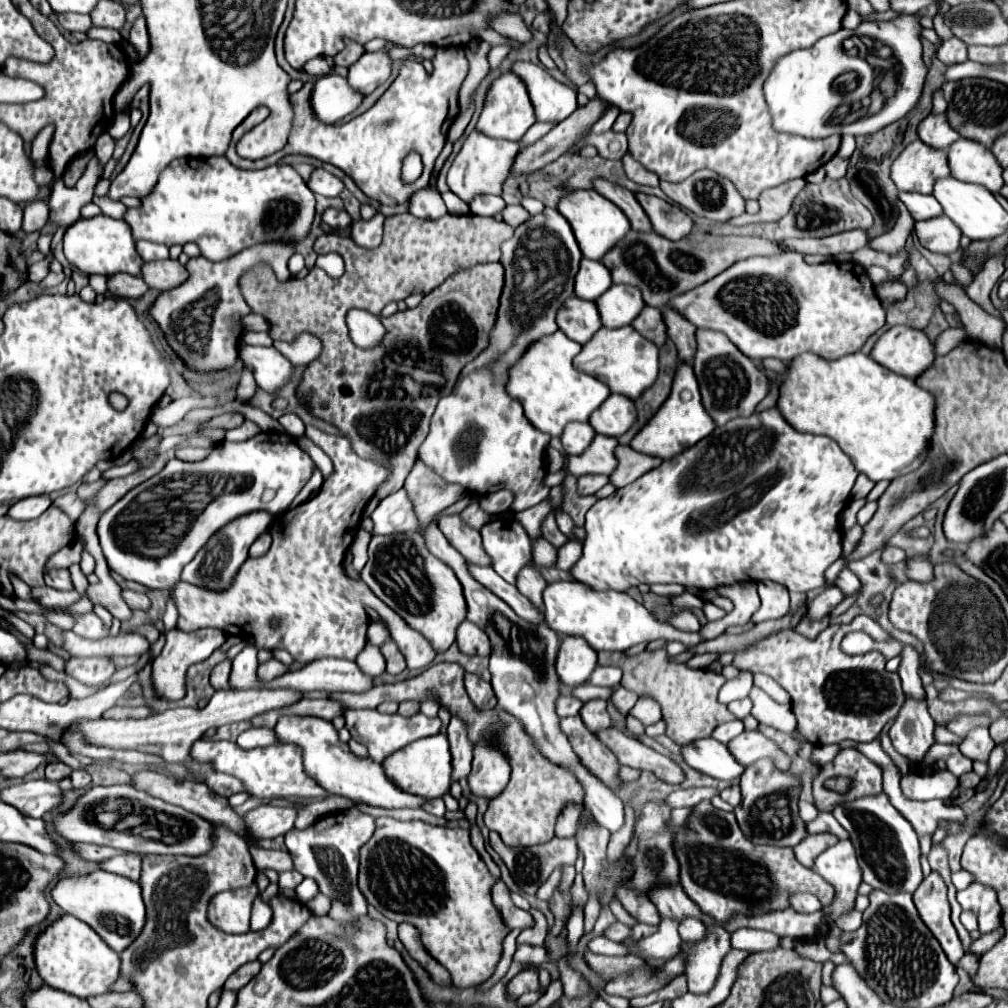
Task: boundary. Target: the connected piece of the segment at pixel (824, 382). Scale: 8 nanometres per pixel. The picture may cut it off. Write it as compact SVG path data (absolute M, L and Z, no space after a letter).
M803 353L787 363L775 407L793 429L825 435L841 445L855 469L871 481L891 481L923 463L933 433L935 399L913 379L881 367L865 353L835 361Z

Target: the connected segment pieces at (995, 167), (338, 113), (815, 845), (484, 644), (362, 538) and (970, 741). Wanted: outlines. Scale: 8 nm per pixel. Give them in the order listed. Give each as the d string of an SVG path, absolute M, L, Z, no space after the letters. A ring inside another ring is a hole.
M961 137L959 141L955 141L955 145L951 145L947 153L951 177L983 185L993 193L1003 187L1001 165L993 157L993 153L989 149L983 149L983 145L979 145L977 141L967 141L965 137Z
M329 73L315 81L311 105L321 121L337 123L353 113L363 103L363 99L365 95L357 89L351 89L347 77Z
M819 833L819 835L807 835L799 845L793 847L795 857L799 863L803 863L805 867L813 867L815 857L825 851L827 847L835 845L839 839L833 833Z
M463 621L459 625L457 645L465 655L479 655L479 657L489 657L491 655L489 637L477 625L471 625L471 621Z
M357 533L357 539L351 545L351 551L353 551L353 569L357 573L361 573L363 565L367 563L367 545L369 545L369 539L371 539L369 533Z
M977 727L973 729L965 739L963 743L959 745L961 753L965 757L969 757L971 761L987 761L989 759L989 753L993 751L995 743L993 739L989 737L989 729L985 727Z

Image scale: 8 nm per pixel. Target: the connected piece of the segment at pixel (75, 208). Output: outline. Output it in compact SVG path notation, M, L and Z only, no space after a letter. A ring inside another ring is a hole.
M91 157L81 179L75 183L75 187L65 187L59 179L51 193L51 221L57 221L57 225L69 227L79 219L79 211L83 205L87 205L93 199L95 185L101 179L101 165L97 157Z

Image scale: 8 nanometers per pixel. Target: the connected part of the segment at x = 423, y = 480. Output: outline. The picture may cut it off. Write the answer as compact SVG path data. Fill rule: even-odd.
M419 459L415 467L411 469L403 487L407 489L407 495L411 497L421 529L427 529L429 525L437 523L437 517L449 505L457 503L459 499L467 495L467 491L463 491L461 485L445 483L439 475L427 469Z

